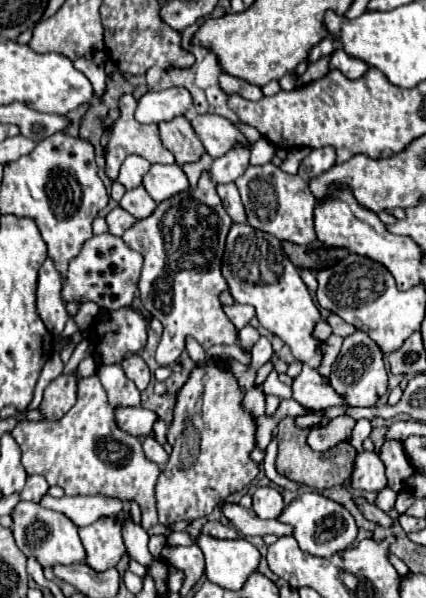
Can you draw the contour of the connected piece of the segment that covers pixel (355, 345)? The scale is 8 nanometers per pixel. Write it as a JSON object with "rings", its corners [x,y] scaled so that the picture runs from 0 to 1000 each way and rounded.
{"rings":[[[838,552],[829,562],[815,562],[791,602],[777,612],[772,642],[800,666],[810,666],[810,679],[819,682],[880,679],[885,669],[908,656],[908,622],[894,582],[847,552]]]}

